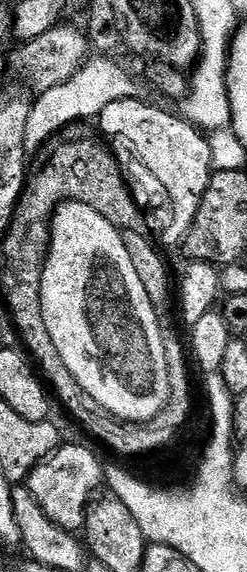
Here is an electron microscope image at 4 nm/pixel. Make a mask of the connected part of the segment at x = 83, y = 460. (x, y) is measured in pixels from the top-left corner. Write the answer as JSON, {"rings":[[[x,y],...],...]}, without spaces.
{"rings":[[[63,443],[45,460],[40,461],[31,470],[24,481],[25,487],[30,487],[30,496],[37,507],[64,532],[78,534],[86,527],[86,513],[95,499],[98,487],[104,484],[104,464],[98,461],[98,456],[90,448],[82,444]]]}

